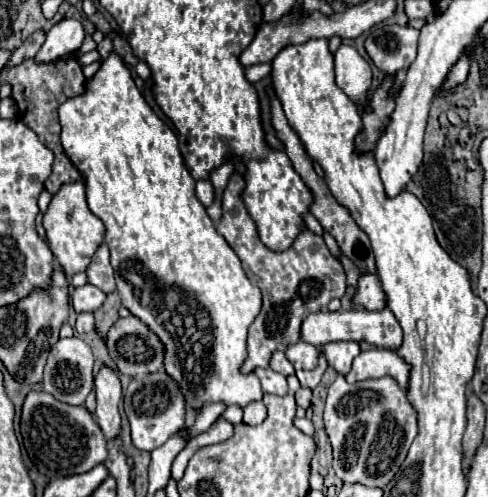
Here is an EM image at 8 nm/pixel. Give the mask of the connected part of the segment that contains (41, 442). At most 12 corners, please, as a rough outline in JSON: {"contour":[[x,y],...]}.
{"contour":[[28,393],[20,433],[50,479],[86,473],[108,455],[84,405]]}

